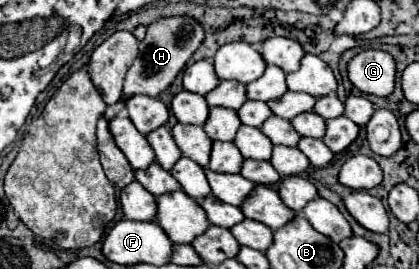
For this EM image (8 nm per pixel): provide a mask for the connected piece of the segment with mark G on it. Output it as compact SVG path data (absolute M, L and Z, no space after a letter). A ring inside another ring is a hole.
M367 49L347 63L349 81L363 93L387 97L395 87L395 61L389 53Z

